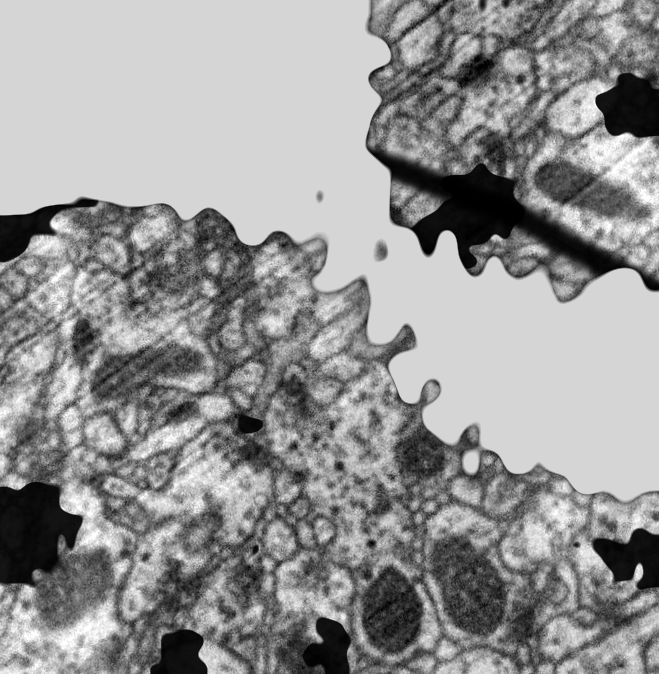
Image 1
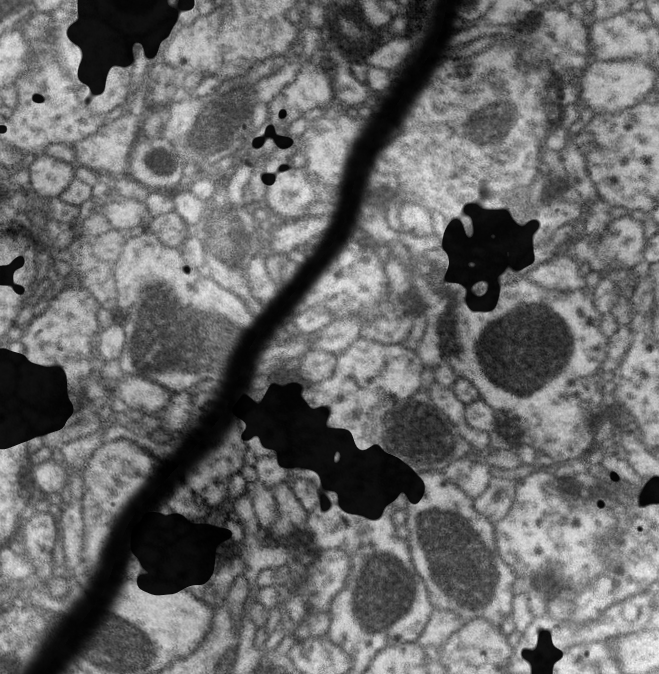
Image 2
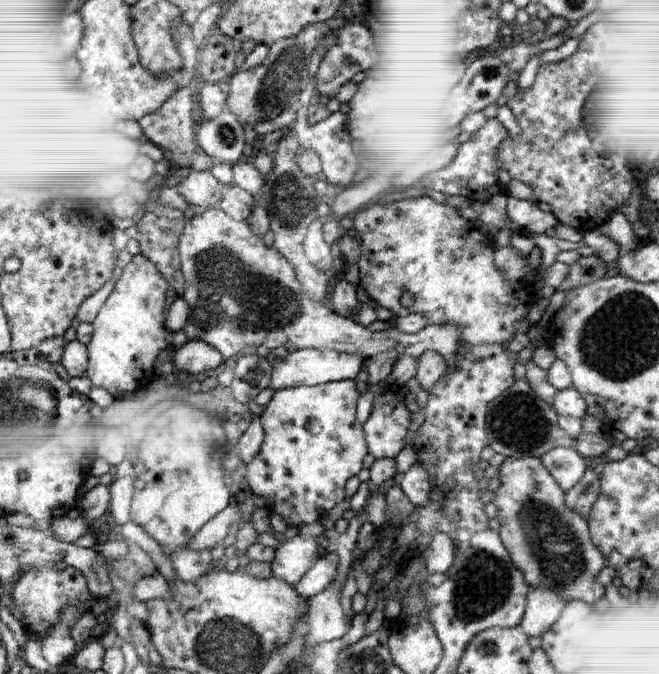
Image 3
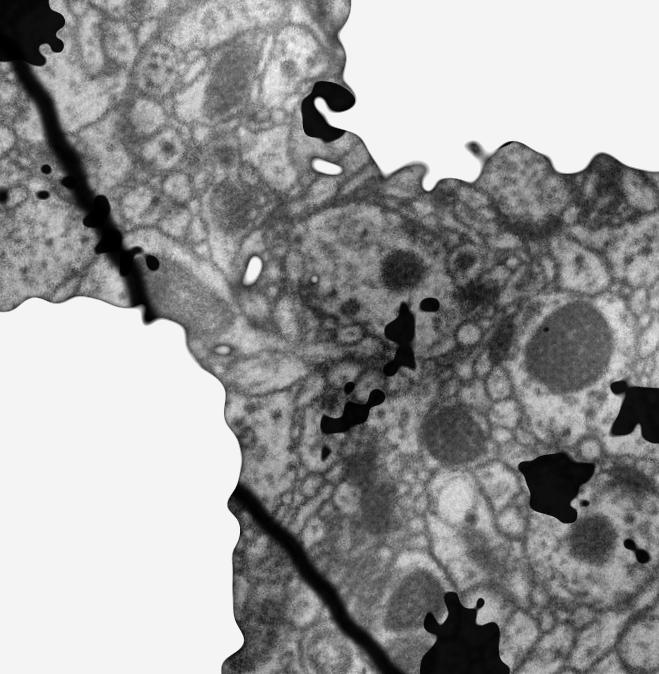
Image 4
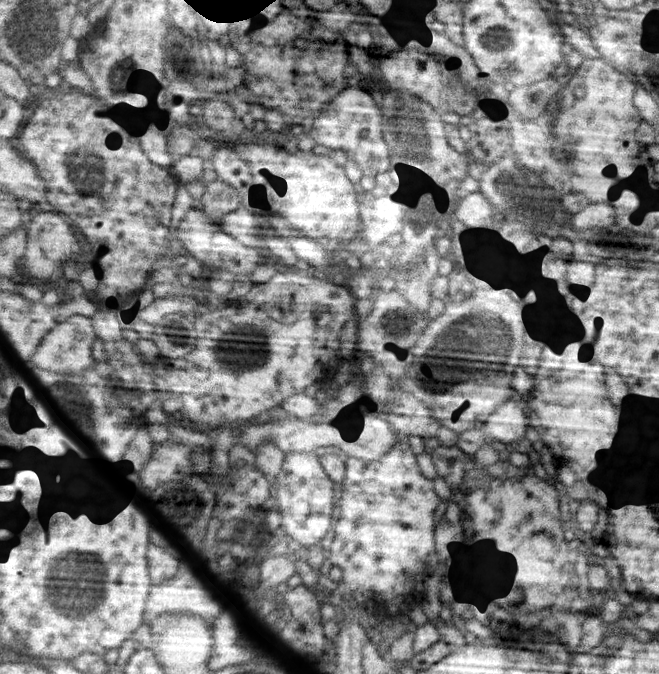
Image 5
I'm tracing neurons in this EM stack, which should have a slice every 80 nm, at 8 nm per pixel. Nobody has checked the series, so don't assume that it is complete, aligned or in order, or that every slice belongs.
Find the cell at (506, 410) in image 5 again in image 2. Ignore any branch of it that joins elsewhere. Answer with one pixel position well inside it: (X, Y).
(142, 394)

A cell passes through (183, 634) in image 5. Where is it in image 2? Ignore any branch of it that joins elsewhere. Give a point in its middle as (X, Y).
(444, 623)

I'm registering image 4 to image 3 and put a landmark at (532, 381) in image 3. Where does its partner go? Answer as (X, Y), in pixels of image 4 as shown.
(469, 394)

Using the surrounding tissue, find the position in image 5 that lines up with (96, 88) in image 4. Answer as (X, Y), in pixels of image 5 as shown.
(548, 150)

